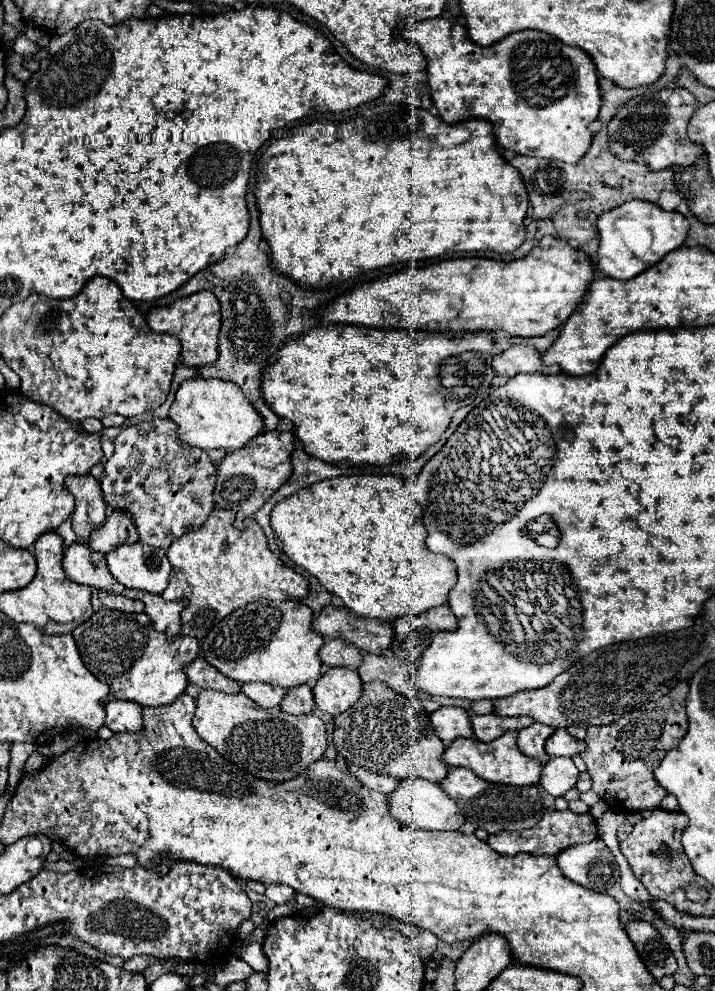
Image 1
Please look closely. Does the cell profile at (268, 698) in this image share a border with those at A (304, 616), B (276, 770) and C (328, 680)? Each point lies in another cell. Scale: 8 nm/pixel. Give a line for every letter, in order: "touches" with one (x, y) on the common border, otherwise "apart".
A: touches (266, 683)
B: touches (256, 703)
C: apart

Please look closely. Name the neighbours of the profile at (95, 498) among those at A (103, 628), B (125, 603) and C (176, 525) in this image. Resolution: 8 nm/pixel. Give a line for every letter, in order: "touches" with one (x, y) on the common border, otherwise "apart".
A: apart
B: apart
C: touches (102, 495)

